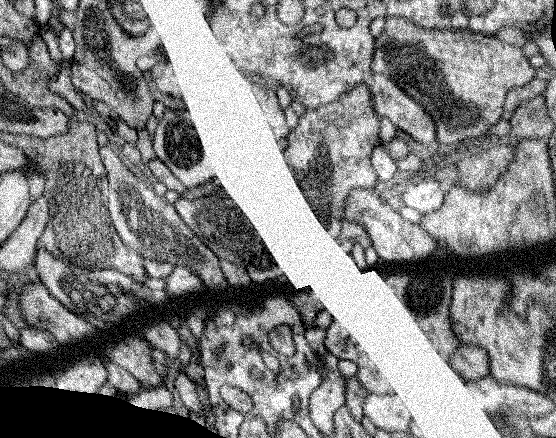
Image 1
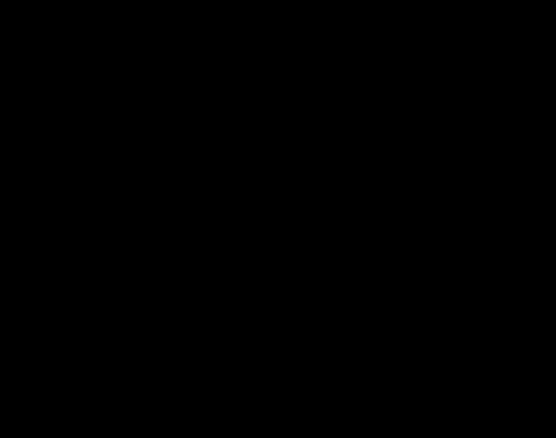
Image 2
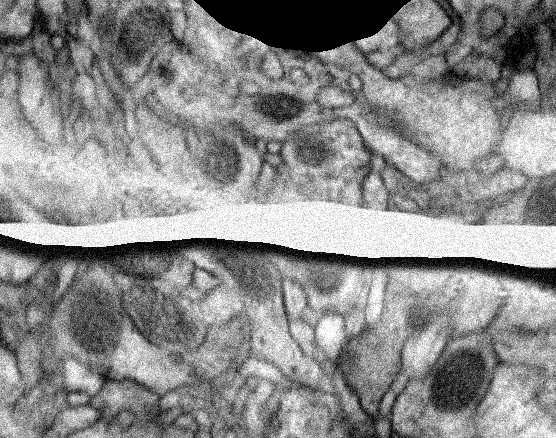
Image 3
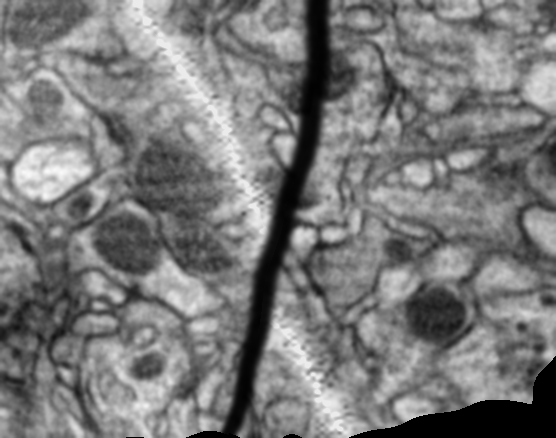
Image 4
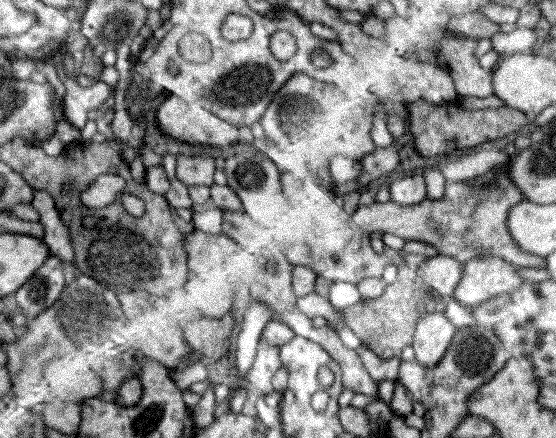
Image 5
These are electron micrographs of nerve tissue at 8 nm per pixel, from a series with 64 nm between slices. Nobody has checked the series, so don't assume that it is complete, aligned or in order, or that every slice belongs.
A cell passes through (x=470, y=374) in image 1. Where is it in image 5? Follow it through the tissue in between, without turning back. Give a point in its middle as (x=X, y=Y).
(x=473, y=428)

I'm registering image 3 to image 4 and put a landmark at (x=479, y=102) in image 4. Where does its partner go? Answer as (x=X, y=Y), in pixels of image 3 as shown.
(x=460, y=168)

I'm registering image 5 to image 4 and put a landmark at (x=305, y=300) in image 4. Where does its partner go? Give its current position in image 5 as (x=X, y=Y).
(x=355, y=356)

